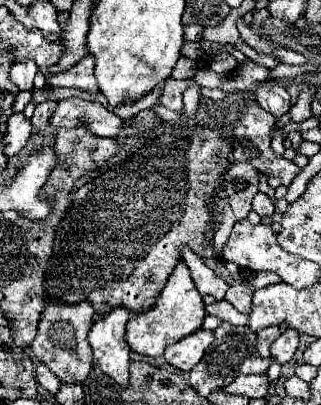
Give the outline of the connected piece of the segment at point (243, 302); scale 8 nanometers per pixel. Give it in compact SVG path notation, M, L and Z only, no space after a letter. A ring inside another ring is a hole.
M234 285L226 291L224 297L228 303L232 303L240 313L250 313L252 309L252 289L248 285Z

